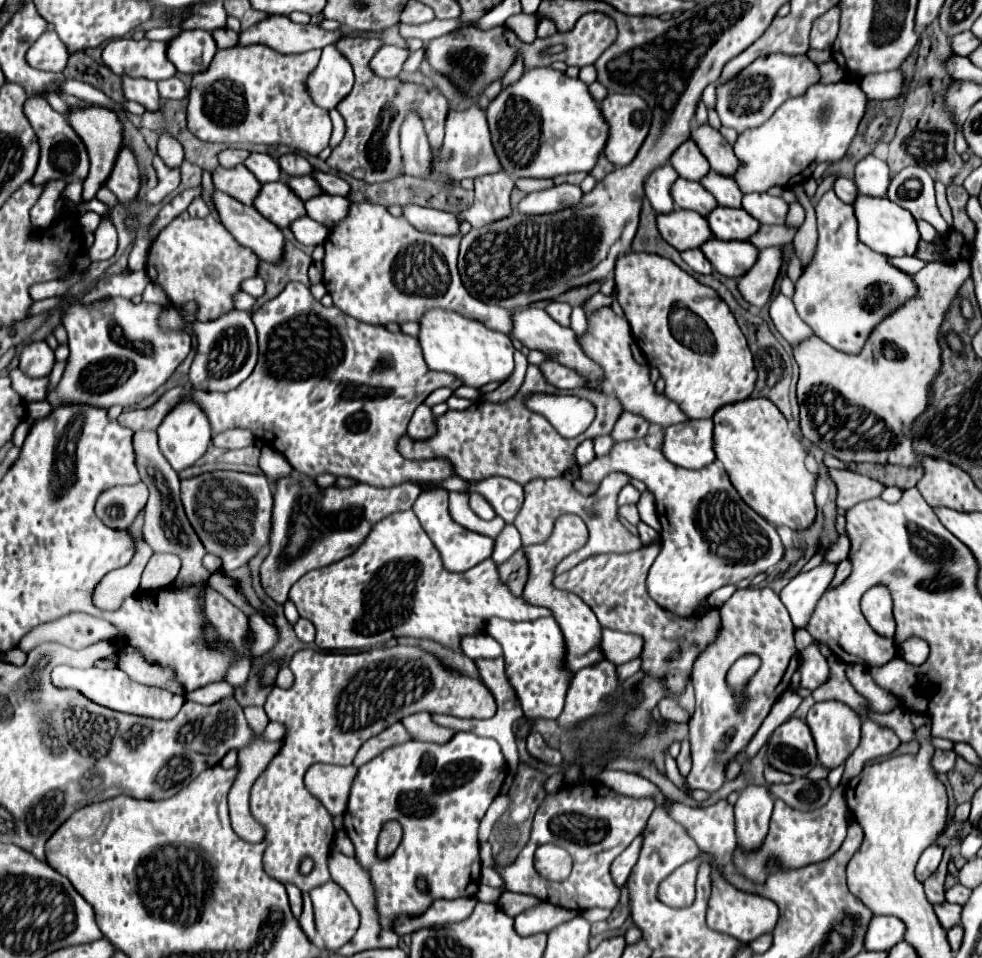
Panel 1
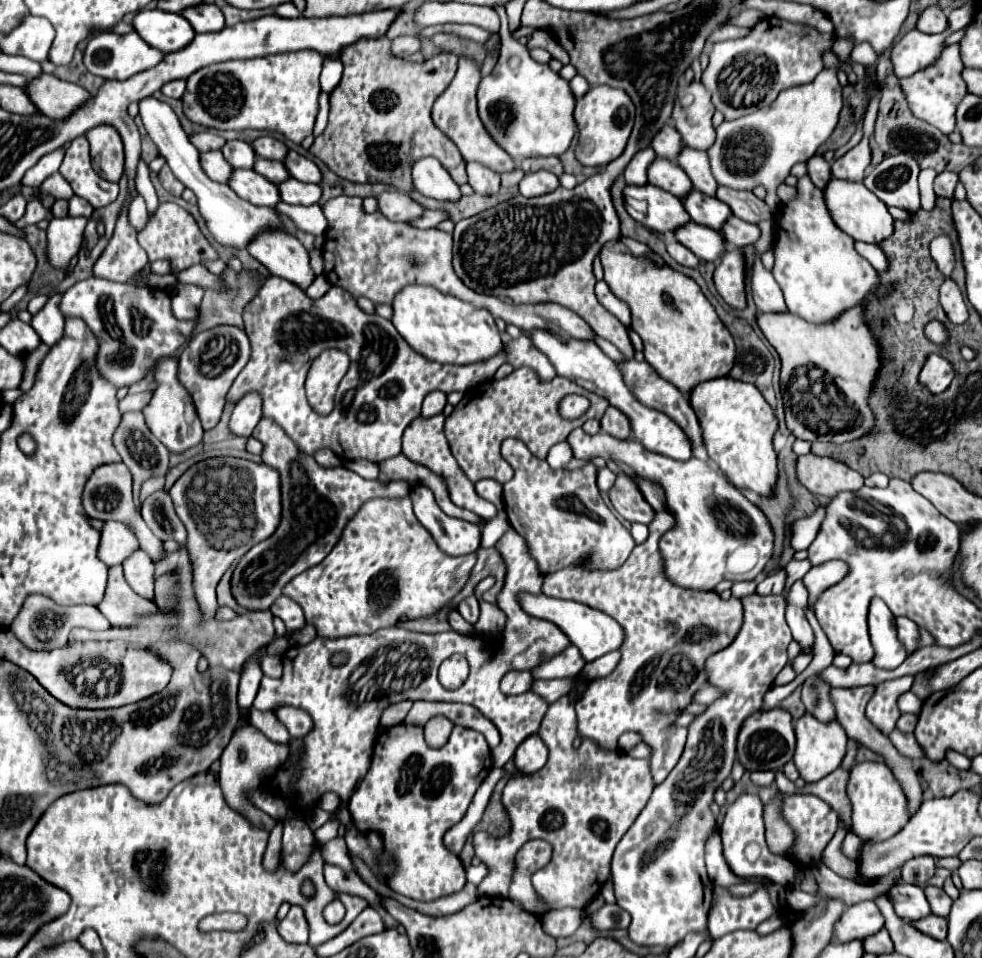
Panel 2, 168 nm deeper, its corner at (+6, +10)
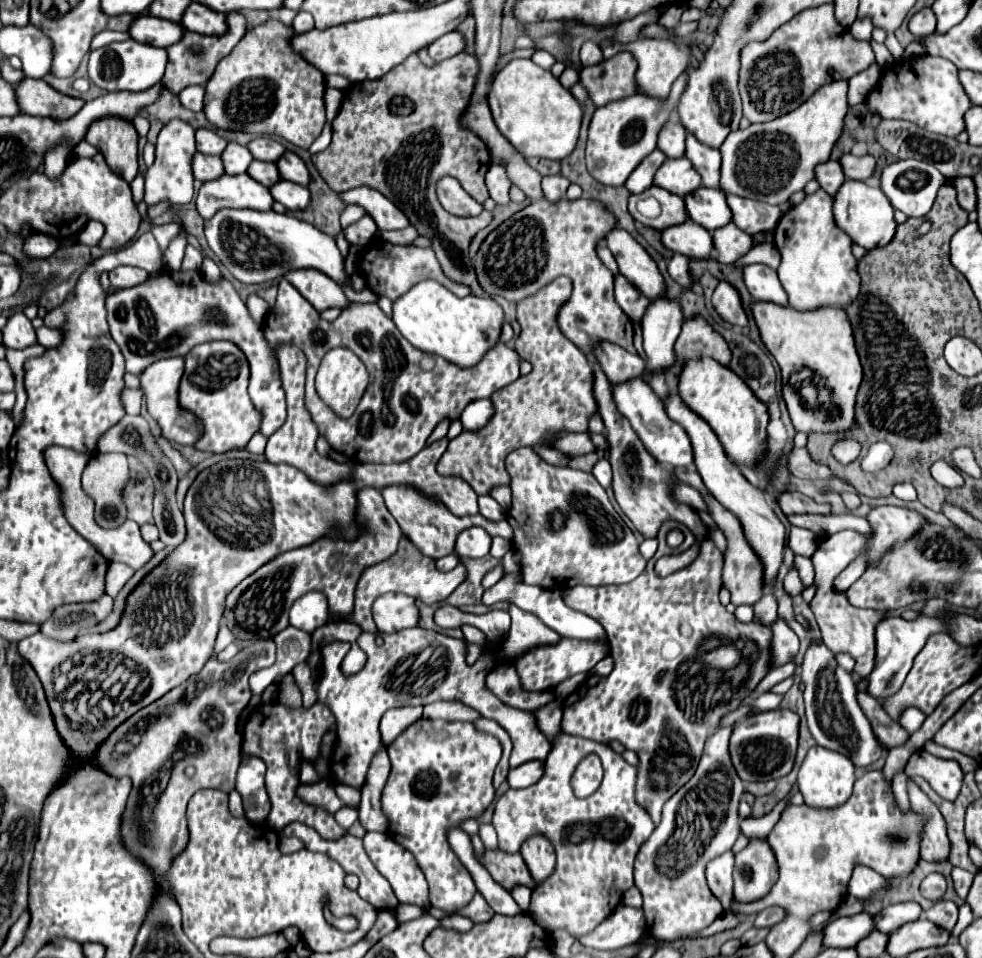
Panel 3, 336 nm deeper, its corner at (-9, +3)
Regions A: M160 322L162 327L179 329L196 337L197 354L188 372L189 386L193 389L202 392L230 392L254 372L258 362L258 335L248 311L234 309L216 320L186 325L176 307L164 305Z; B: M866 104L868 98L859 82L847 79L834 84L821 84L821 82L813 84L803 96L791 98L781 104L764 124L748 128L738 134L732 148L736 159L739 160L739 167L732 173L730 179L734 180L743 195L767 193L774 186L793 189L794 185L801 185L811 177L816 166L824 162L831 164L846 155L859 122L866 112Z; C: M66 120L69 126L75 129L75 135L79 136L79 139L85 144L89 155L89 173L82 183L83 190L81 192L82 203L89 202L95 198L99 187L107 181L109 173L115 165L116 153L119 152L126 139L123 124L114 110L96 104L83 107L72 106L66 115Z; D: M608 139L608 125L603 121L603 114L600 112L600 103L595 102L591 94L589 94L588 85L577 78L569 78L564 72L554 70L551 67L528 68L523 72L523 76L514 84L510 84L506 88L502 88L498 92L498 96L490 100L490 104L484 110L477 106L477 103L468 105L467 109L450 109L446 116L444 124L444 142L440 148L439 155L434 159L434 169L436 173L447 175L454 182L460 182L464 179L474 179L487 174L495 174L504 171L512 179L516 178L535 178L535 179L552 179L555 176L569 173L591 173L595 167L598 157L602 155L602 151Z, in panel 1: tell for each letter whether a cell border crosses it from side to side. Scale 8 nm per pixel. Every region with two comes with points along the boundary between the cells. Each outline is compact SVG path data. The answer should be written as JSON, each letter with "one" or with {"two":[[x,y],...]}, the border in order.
{"A":"one","B":"one","C":"one","D":{"two":[[486,112],[485,119],[491,144],[503,170]]}}

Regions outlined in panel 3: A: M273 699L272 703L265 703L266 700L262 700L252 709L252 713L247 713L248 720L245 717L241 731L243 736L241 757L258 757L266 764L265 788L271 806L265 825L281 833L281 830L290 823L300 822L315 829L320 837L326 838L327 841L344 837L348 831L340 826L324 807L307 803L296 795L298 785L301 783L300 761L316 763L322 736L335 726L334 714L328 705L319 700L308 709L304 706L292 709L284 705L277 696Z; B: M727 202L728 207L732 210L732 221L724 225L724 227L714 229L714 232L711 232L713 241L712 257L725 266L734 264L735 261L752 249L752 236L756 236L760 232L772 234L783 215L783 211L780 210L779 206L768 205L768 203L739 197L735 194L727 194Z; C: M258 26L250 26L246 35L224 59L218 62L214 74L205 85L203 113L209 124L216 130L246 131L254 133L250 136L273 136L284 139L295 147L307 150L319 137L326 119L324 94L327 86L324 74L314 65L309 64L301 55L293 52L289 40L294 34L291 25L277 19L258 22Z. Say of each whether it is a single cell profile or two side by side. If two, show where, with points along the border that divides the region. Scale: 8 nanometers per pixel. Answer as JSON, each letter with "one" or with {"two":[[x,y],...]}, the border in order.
{"A":"one","B":{"two":[[730,222],[733,222],[751,236]]},"C":"one"}

